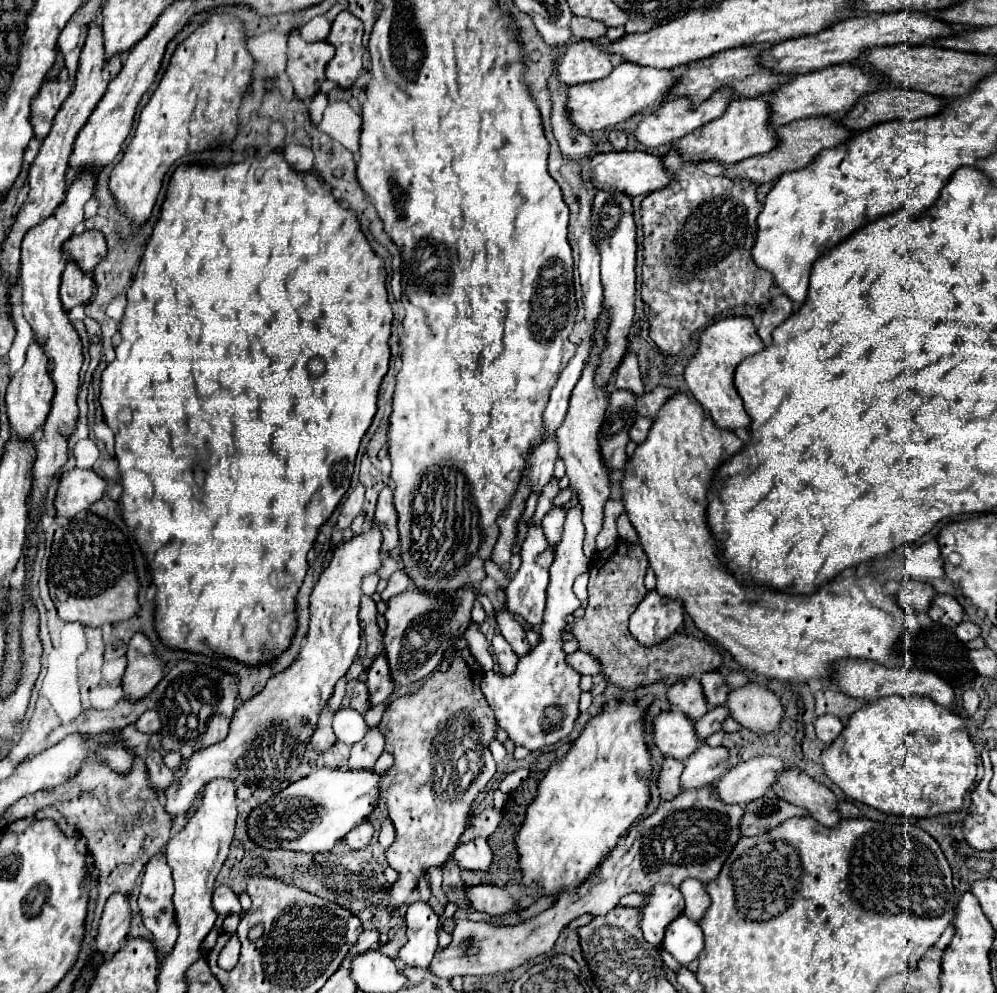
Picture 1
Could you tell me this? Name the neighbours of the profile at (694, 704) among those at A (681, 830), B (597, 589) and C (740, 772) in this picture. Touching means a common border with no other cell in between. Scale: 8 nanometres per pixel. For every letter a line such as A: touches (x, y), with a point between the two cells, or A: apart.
A: apart
B: touches (682, 678)
C: apart

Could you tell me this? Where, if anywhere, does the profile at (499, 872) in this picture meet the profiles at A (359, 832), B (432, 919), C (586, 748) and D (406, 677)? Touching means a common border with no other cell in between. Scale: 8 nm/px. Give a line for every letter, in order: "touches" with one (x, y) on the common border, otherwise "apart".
A: apart
B: apart
C: touches (524, 819)
D: apart

